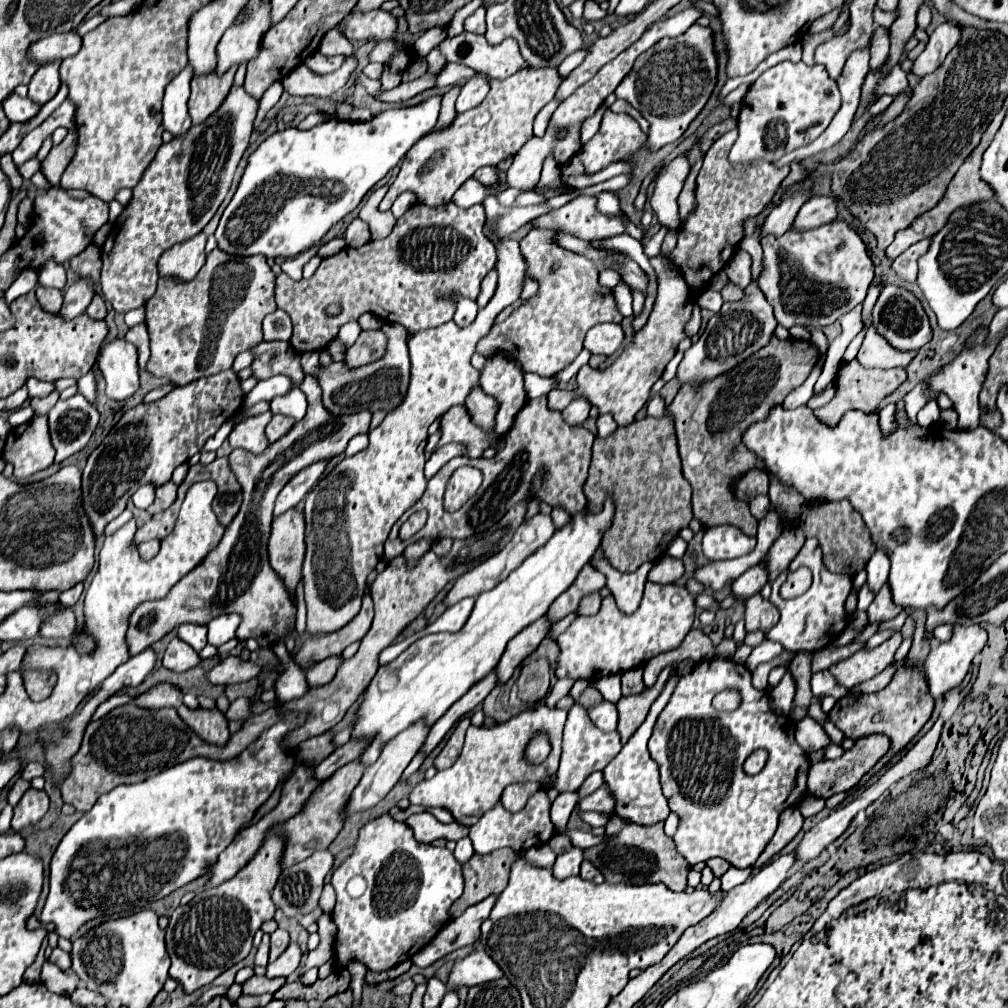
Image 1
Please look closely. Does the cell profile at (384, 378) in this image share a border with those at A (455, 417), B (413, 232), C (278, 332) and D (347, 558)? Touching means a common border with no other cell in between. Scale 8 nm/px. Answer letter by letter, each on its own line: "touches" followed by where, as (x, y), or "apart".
A: apart
B: touches (398, 323)
C: apart
D: touches (408, 378)

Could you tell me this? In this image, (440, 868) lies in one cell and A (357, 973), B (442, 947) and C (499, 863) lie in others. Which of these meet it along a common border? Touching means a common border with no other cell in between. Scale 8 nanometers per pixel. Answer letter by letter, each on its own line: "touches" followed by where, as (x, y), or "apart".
A: touches (361, 963)
B: touches (432, 939)
C: touches (461, 894)

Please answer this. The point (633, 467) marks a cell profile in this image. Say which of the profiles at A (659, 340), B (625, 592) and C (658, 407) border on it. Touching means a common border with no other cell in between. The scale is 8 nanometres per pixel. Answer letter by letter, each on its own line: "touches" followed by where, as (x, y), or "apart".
A: touches (627, 424)
B: touches (622, 571)
C: touches (659, 416)

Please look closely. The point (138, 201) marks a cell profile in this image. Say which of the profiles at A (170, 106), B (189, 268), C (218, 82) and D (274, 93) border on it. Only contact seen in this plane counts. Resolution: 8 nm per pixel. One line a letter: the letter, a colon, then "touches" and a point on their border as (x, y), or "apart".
A: touches (184, 133)
B: touches (170, 247)
C: touches (216, 109)
D: touches (256, 113)

